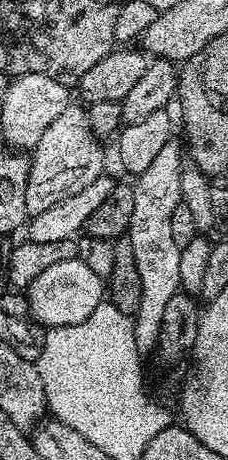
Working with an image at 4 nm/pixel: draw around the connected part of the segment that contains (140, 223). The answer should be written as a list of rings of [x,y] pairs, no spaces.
[[[170,140],[163,144],[155,161],[147,168],[147,172],[136,175],[132,183],[135,192],[135,208],[131,211],[131,224],[127,233],[131,238],[132,251],[135,252],[135,263],[139,270],[142,284],[142,299],[133,318],[135,328],[135,344],[141,352],[156,351],[159,324],[163,322],[163,312],[171,296],[181,290],[179,280],[179,256],[181,247],[175,244],[171,236],[171,212],[182,205],[181,171],[183,169],[183,150]]]

